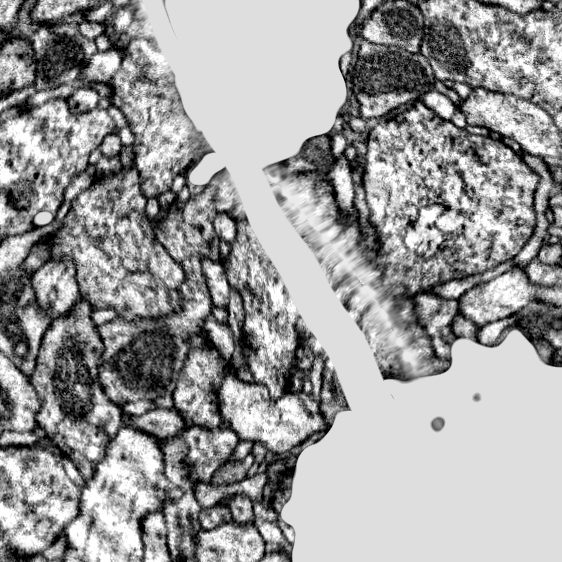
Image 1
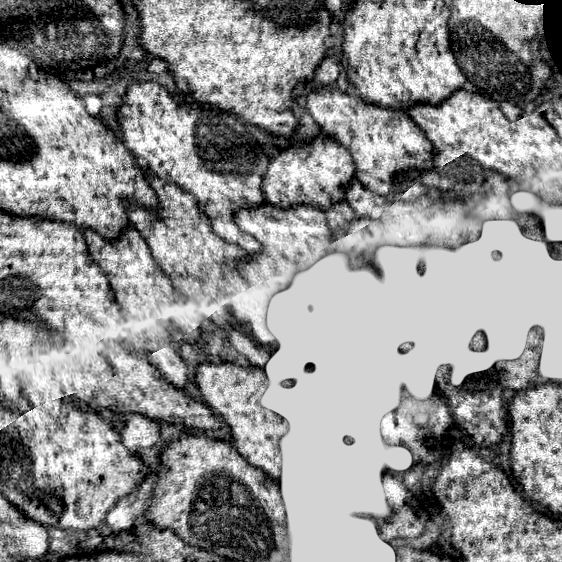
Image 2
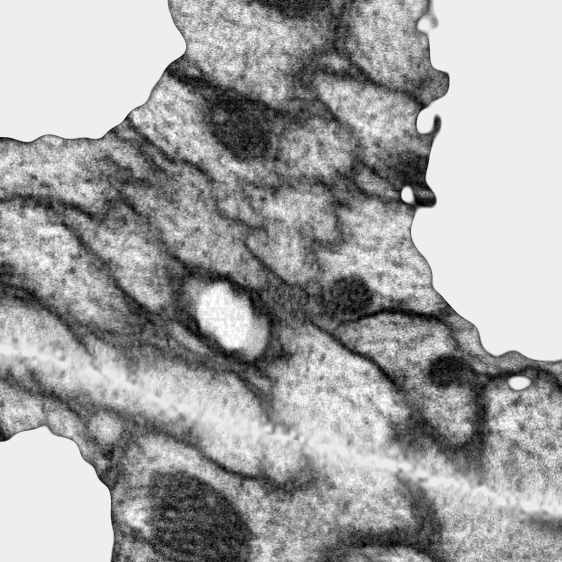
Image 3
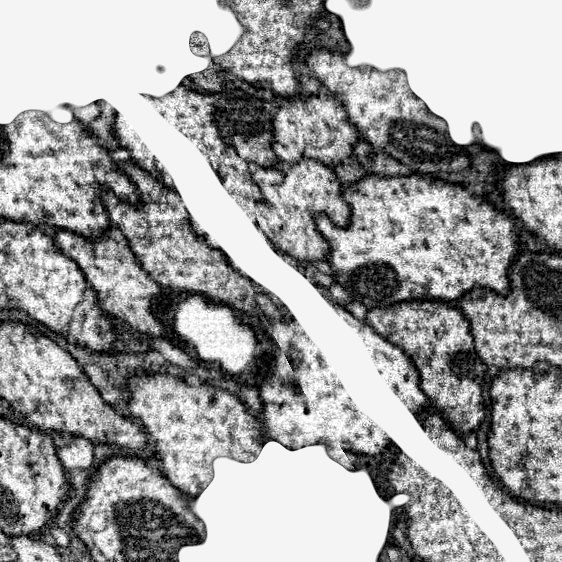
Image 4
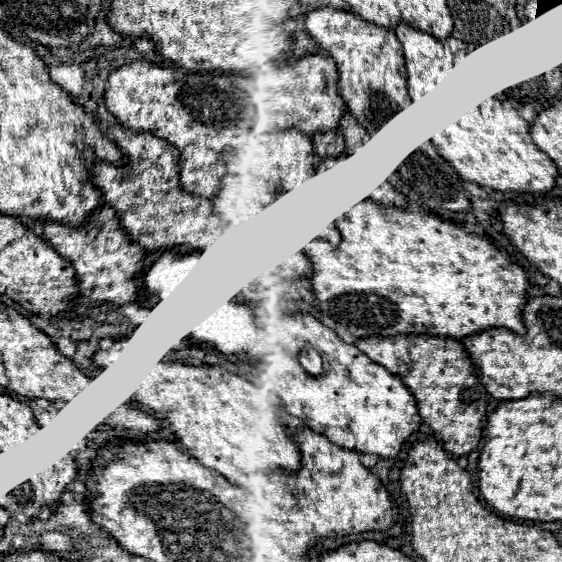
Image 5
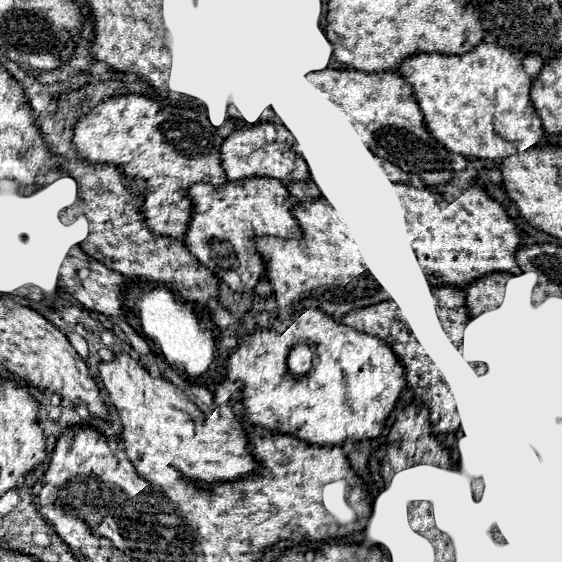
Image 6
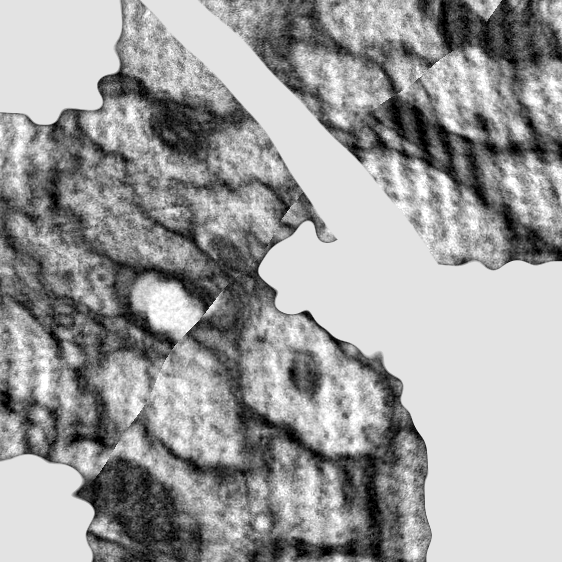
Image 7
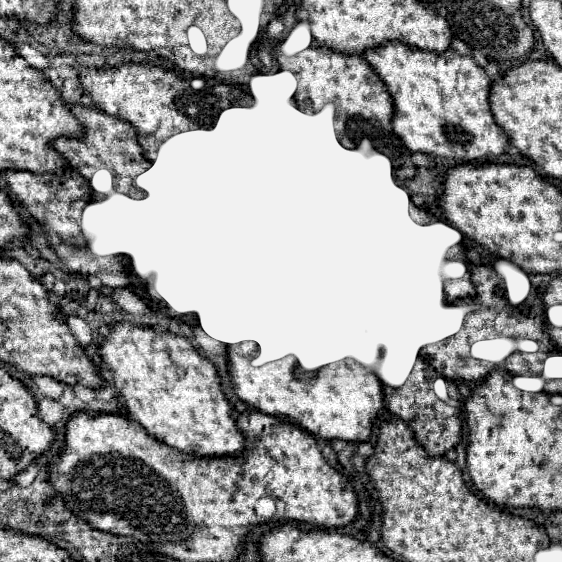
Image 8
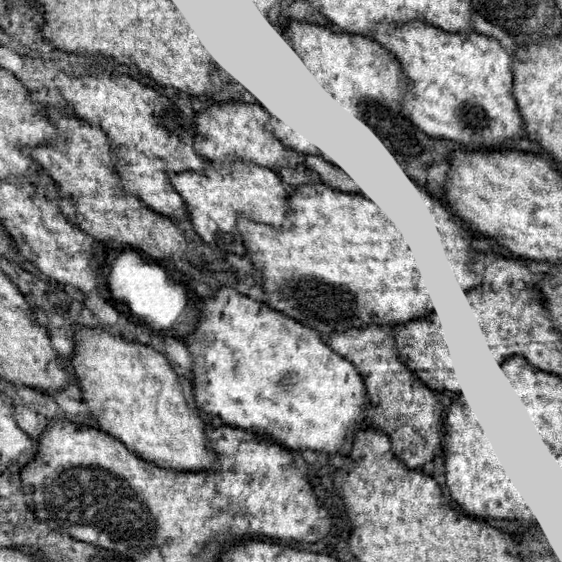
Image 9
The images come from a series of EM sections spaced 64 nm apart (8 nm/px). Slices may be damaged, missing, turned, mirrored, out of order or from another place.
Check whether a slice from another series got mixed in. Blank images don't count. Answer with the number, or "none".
1

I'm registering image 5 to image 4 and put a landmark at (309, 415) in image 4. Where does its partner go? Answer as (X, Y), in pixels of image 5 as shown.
(328, 393)

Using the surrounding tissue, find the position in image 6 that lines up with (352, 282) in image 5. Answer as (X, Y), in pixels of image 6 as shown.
(322, 278)

